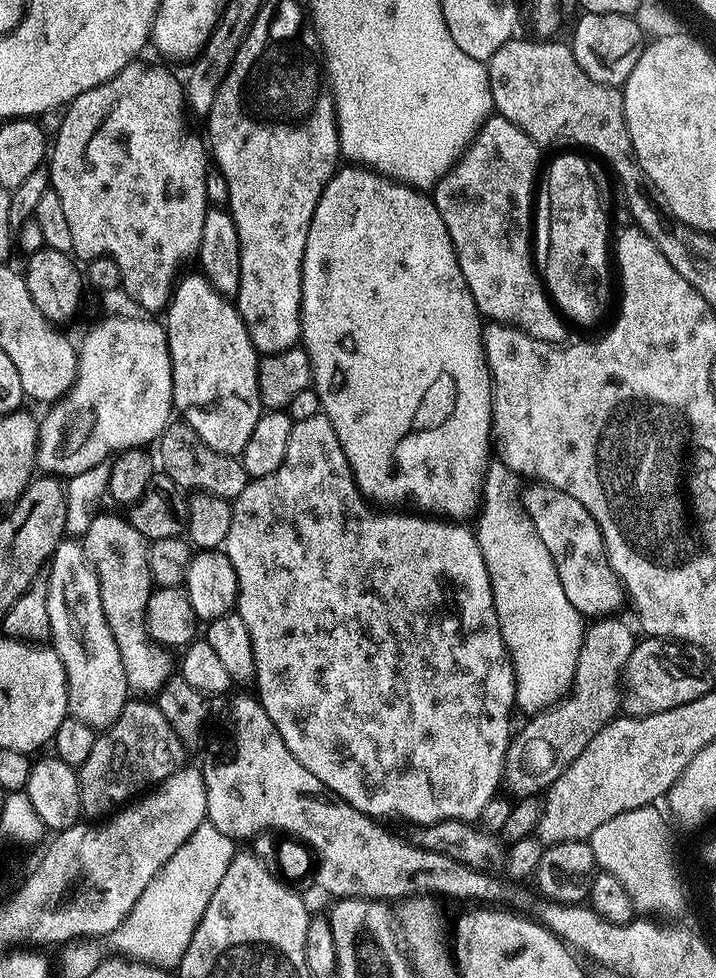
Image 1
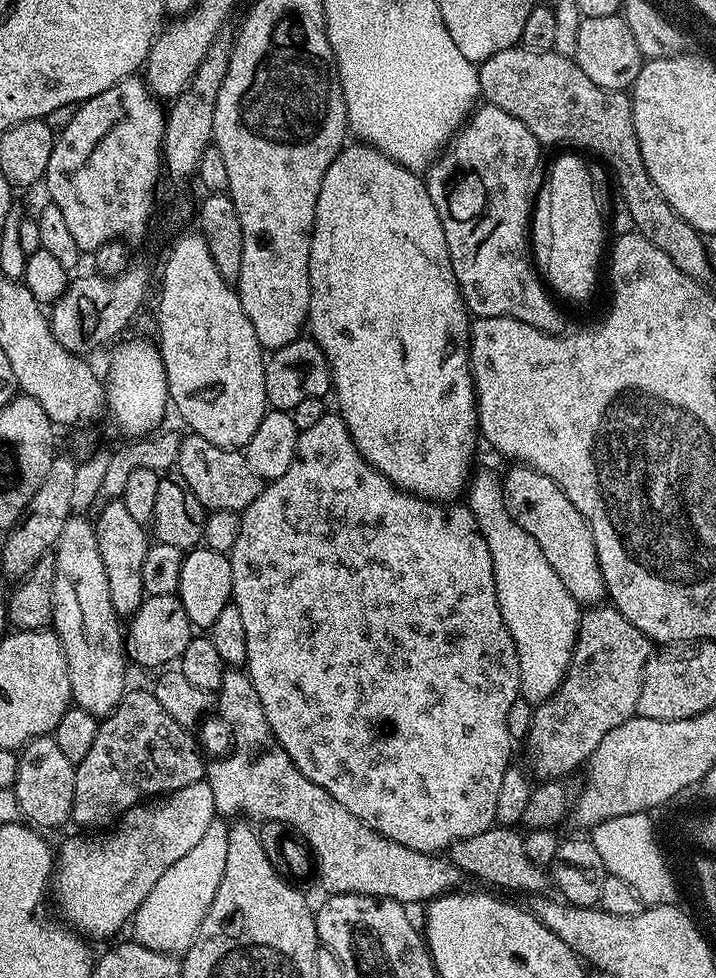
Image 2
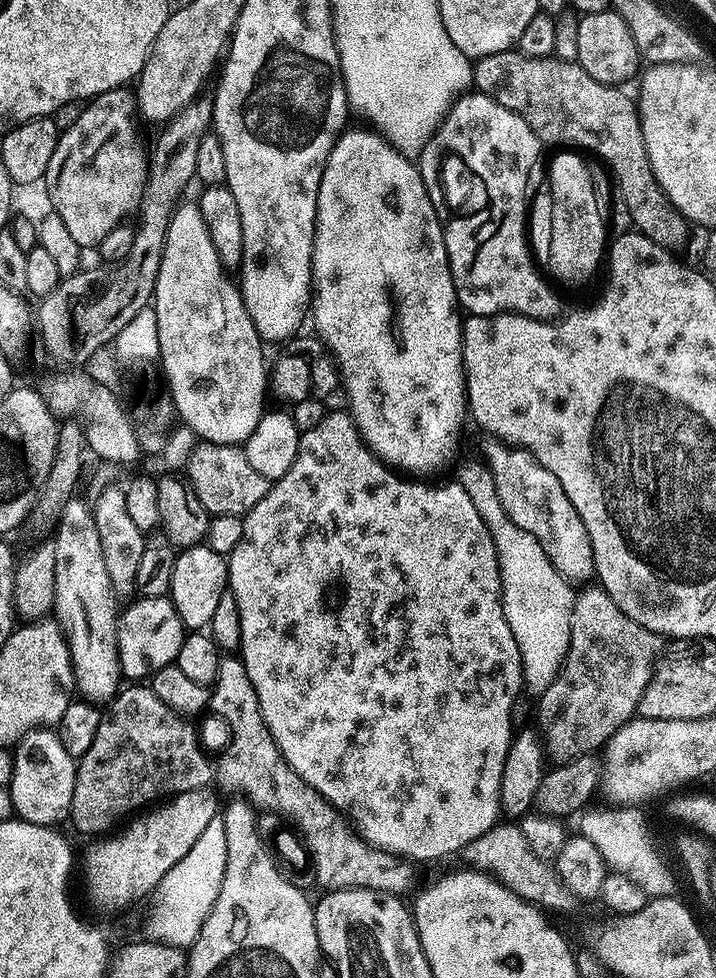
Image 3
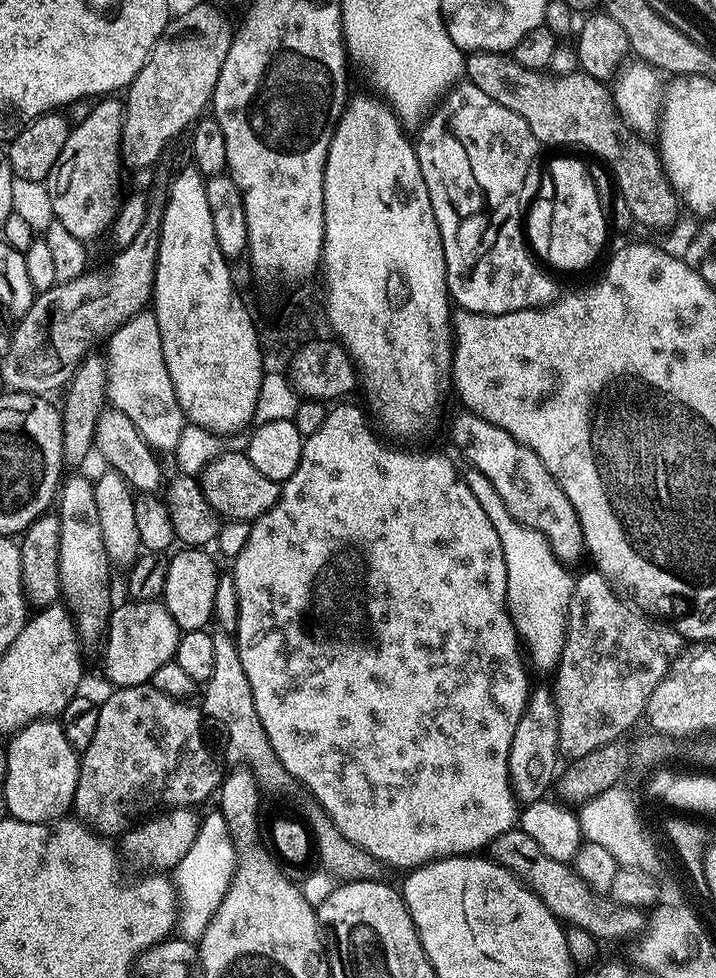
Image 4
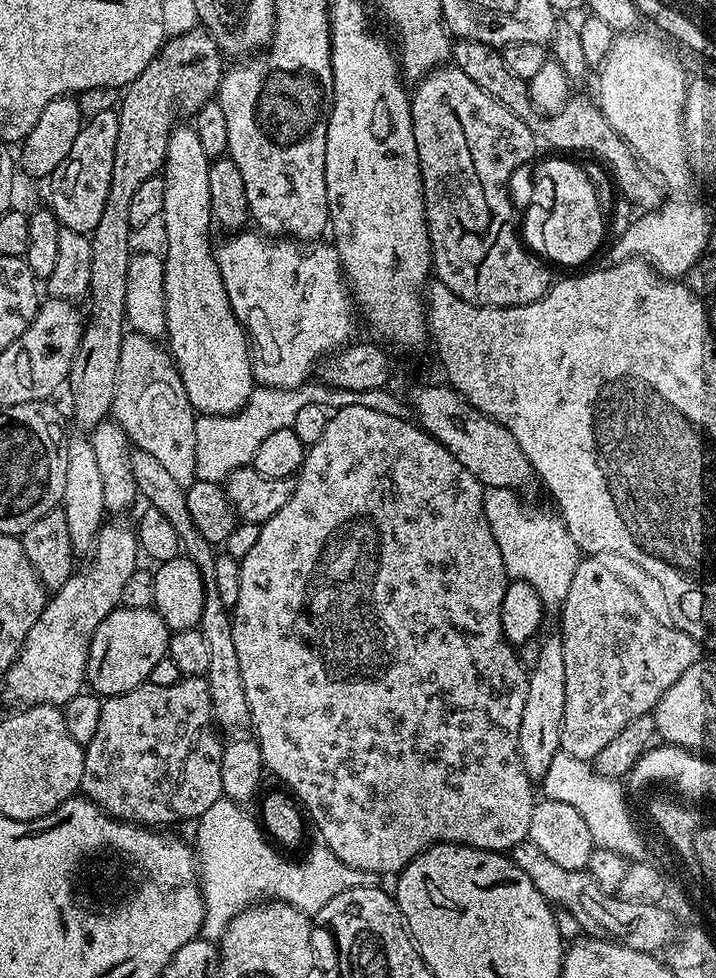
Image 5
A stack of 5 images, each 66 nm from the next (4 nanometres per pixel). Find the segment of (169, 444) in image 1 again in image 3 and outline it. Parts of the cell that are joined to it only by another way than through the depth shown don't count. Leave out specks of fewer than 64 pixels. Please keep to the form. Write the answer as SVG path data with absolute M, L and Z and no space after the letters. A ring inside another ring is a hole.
M203 443L192 452L186 462L187 483L194 490L198 502L208 511L209 517L245 517L266 498L270 481L262 478L250 461L246 459L243 447L234 444Z

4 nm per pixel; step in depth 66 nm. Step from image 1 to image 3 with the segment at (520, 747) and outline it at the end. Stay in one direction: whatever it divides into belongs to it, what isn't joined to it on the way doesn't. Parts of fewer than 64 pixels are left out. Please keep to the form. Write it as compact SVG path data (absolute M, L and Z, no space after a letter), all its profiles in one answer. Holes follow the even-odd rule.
M599 586L588 588L585 592L577 591L572 601L572 617L570 618L570 646L568 653L564 659L564 664L560 668L560 673L556 676L555 682L543 692L542 700L544 700L544 708L548 711L548 732L546 731L546 748L556 762L567 762L570 760L577 760L579 756L587 756L595 753L597 750L603 749L608 743L608 739L614 733L627 724L629 720L637 715L640 707L640 699L646 690L649 683L652 681L652 675L658 667L660 656L660 644L662 644L661 637L657 636L655 632L646 630L646 626L642 626L638 622L634 622L634 618L630 618L622 610L618 610L618 606L610 598L610 594L606 594L604 589Z

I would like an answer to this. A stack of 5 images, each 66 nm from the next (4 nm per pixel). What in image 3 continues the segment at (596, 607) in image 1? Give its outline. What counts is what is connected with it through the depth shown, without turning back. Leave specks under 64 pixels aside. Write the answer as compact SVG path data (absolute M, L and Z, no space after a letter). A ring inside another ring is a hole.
M488 438L484 444L483 463L487 464L494 478L494 486L498 498L502 502L502 510L514 522L514 526L522 526L546 550L546 558L569 582L593 579L596 567L594 554L590 546L590 534L586 534L586 525L578 518L578 510L574 510L574 502L566 498L566 490L562 490L562 482L546 470L526 451L496 438Z

